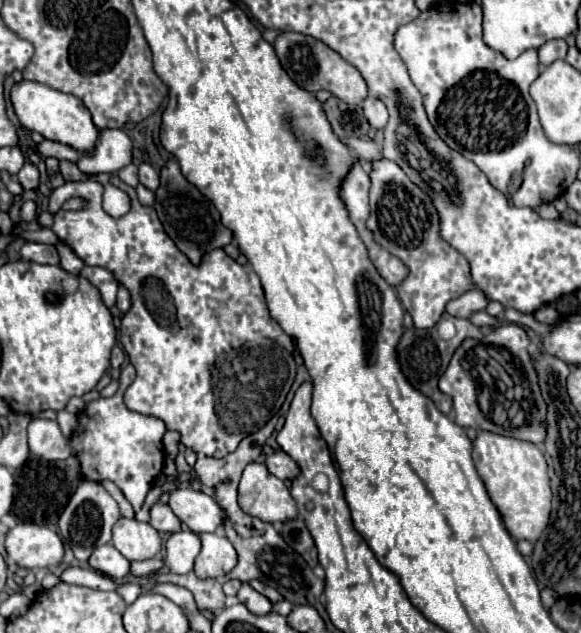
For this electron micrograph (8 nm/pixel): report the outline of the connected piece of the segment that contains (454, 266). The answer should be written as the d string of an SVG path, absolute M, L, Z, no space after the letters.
M392 160L372 162L370 182L372 182L372 186L370 186L370 218L368 218L366 226L374 234L376 244L386 248L386 252L390 252L392 256L398 256L402 260L402 264L406 264L406 268L410 270L406 280L402 280L402 284L398 284L396 294L398 294L402 306L412 316L414 326L416 328L432 328L438 324L438 320L446 312L446 304L450 300L474 290L474 282L470 280L470 262L458 250L450 248L450 244L446 244L446 240L442 240L440 216L438 216L438 210L434 208L432 198L426 196L426 192L422 192L422 188L418 188L406 176L406 172L402 172L402 168L398 164L394 164Z

